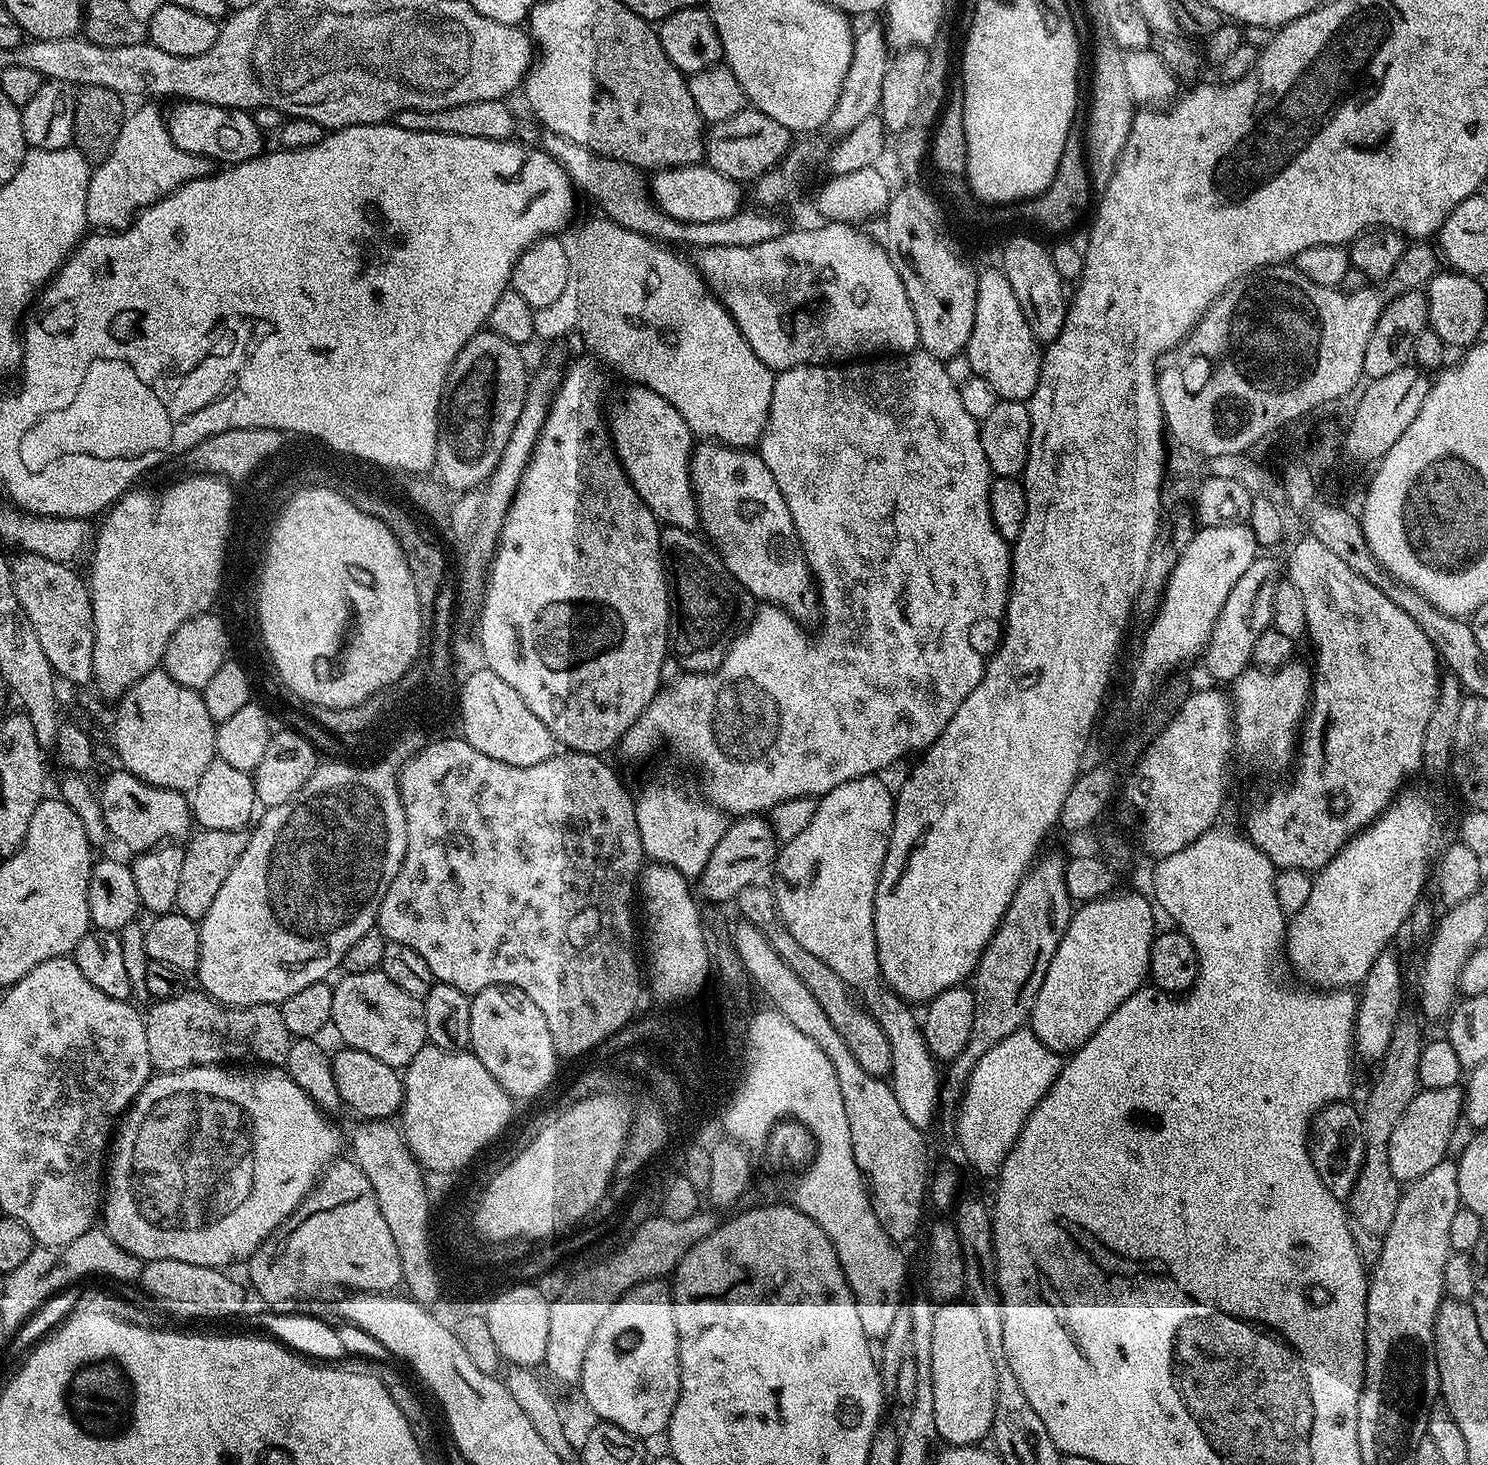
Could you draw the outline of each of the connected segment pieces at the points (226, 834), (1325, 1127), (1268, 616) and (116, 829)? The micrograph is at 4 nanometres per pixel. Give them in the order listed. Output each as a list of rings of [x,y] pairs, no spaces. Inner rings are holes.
[[[205,828],[197,831],[183,845],[184,857],[182,858],[175,911],[181,912],[186,918],[197,922],[203,920],[210,910],[210,906],[214,906],[214,897],[218,895],[218,890],[222,890],[222,882],[226,882],[230,870],[234,870],[234,862],[238,862],[238,858],[242,858],[242,850],[246,850],[248,838],[249,833],[244,830]]]
[[[1352,1102],[1328,1104],[1312,1118],[1308,1134],[1308,1153],[1310,1162],[1314,1162],[1314,1170],[1322,1182],[1326,1182],[1326,1190],[1334,1194],[1334,1198],[1347,1201],[1354,1190],[1354,1182],[1360,1173],[1364,1161],[1364,1131],[1362,1130],[1361,1109]]]
[[[1258,556],[1235,582],[1234,590],[1227,595],[1226,603],[1222,606],[1202,654],[1207,672],[1218,680],[1217,683],[1229,683],[1249,667],[1255,640],[1272,625],[1274,591],[1277,589],[1277,582],[1282,578],[1281,568],[1281,563],[1279,566],[1276,559]]]
[[[115,771],[105,778],[104,785],[99,785],[98,795],[109,833],[115,839],[117,836],[129,848],[129,853],[149,852],[161,844],[183,841],[193,831],[192,805],[185,793],[156,788],[134,774]]]

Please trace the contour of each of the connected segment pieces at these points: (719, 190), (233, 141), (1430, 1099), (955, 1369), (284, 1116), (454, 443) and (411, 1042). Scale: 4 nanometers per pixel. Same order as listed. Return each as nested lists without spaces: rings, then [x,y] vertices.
[[[707,163],[687,164],[685,168],[666,168],[655,173],[650,180],[650,195],[653,201],[670,218],[682,222],[722,222],[722,218],[730,218],[741,211],[744,192],[741,181],[726,178],[726,174],[718,174],[718,170],[708,167]]]
[[[182,100],[173,103],[172,113],[166,116],[168,133],[178,146],[192,156],[207,156],[213,162],[231,166],[241,164],[265,151],[265,133],[256,125],[256,117],[251,111],[242,108],[223,108],[197,100]]]
[[[1446,1086],[1442,1090],[1425,1088],[1406,1106],[1402,1118],[1390,1134],[1390,1170],[1401,1182],[1422,1178],[1426,1170],[1438,1166],[1449,1155],[1448,1143],[1456,1132],[1456,1123],[1461,1123],[1464,1114],[1464,1094],[1457,1086]]]
[[[944,1302],[934,1314],[934,1331],[930,1334],[930,1370],[936,1381],[934,1398],[934,1426],[937,1437],[945,1445],[958,1444],[979,1445],[980,1440],[992,1430],[995,1412],[995,1372],[989,1347],[986,1346],[986,1335],[981,1329],[977,1311],[969,1302]]]
[[[202,1066],[201,1068],[187,1068],[186,1070],[178,1070],[177,1072],[162,1072],[153,1075],[144,1083],[144,1089],[136,1095],[136,1099],[132,1101],[127,1112],[124,1113],[118,1124],[118,1131],[114,1136],[114,1143],[111,1145],[110,1159],[106,1164],[106,1191],[102,1196],[102,1227],[105,1232],[110,1234],[110,1238],[118,1246],[122,1246],[122,1250],[126,1250],[130,1254],[134,1254],[141,1262],[150,1260],[177,1260],[178,1262],[190,1262],[194,1266],[206,1266],[207,1268],[227,1269],[227,1264],[236,1264],[247,1261],[249,1256],[253,1256],[258,1250],[258,1246],[277,1226],[282,1223],[298,1205],[304,1201],[308,1191],[312,1189],[321,1172],[341,1155],[340,1152],[340,1132],[331,1124],[329,1117],[312,1101],[306,1094],[306,1090],[302,1090],[294,1082],[294,1078],[289,1076],[287,1071],[280,1066],[260,1066],[256,1072],[247,1072],[244,1066]]]
[[[481,330],[474,334],[474,338],[470,338],[470,342],[466,342],[466,346],[462,346],[458,358],[454,358],[448,371],[448,381],[444,383],[434,465],[437,473],[447,476],[447,484],[452,487],[453,493],[479,489],[496,469],[502,458],[502,450],[506,450],[506,442],[510,442],[514,422],[518,422],[518,414],[522,414],[522,402],[528,393],[529,379],[530,368],[523,351],[517,345],[506,342],[506,338],[496,332]]]
[[[379,970],[375,972],[353,972],[341,975],[340,981],[335,981],[332,993],[334,994],[334,1006],[332,1007],[331,1027],[336,1027],[338,1035],[344,1039],[343,1043],[354,1050],[362,1050],[362,1054],[371,1054],[378,1058],[378,1062],[386,1062],[386,1066],[397,1070],[408,1067],[408,1063],[422,1050],[427,1041],[426,1014],[424,1013],[423,999],[414,994],[406,994],[406,990],[400,989],[395,982],[390,982],[386,974]]]

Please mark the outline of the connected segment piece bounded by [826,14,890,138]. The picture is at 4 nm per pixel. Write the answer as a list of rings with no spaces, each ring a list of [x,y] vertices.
[[[875,15],[857,16],[852,20],[852,57],[846,70],[846,78],[842,82],[842,90],[838,94],[838,102],[830,114],[826,128],[839,138],[850,134],[854,126],[862,122],[862,118],[877,115],[882,98],[882,78],[888,69],[890,45],[883,23],[876,21]]]

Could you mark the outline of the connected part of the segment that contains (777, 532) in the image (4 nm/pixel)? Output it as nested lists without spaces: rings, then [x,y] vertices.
[[[700,442],[692,449],[688,473],[692,479],[692,492],[696,495],[696,509],[700,515],[699,527],[704,528],[703,535],[710,541],[726,570],[730,570],[730,574],[738,578],[749,597],[757,596],[760,602],[775,604],[799,620],[801,625],[815,625],[822,616],[820,597],[812,579],[812,571],[809,570],[804,557],[796,527],[790,518],[786,498],[782,498],[782,490],[778,490],[774,474],[766,470],[766,462],[762,462],[762,458],[755,451],[744,446],[721,446],[716,442]]]

